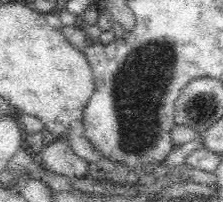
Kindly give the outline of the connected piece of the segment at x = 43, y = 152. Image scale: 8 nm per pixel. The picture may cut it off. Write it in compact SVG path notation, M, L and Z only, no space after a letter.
M58 137L58 141L40 145L36 155L42 159L42 165L56 173L56 175L68 175L68 177L82 177L88 171L88 161L78 157L64 139Z

